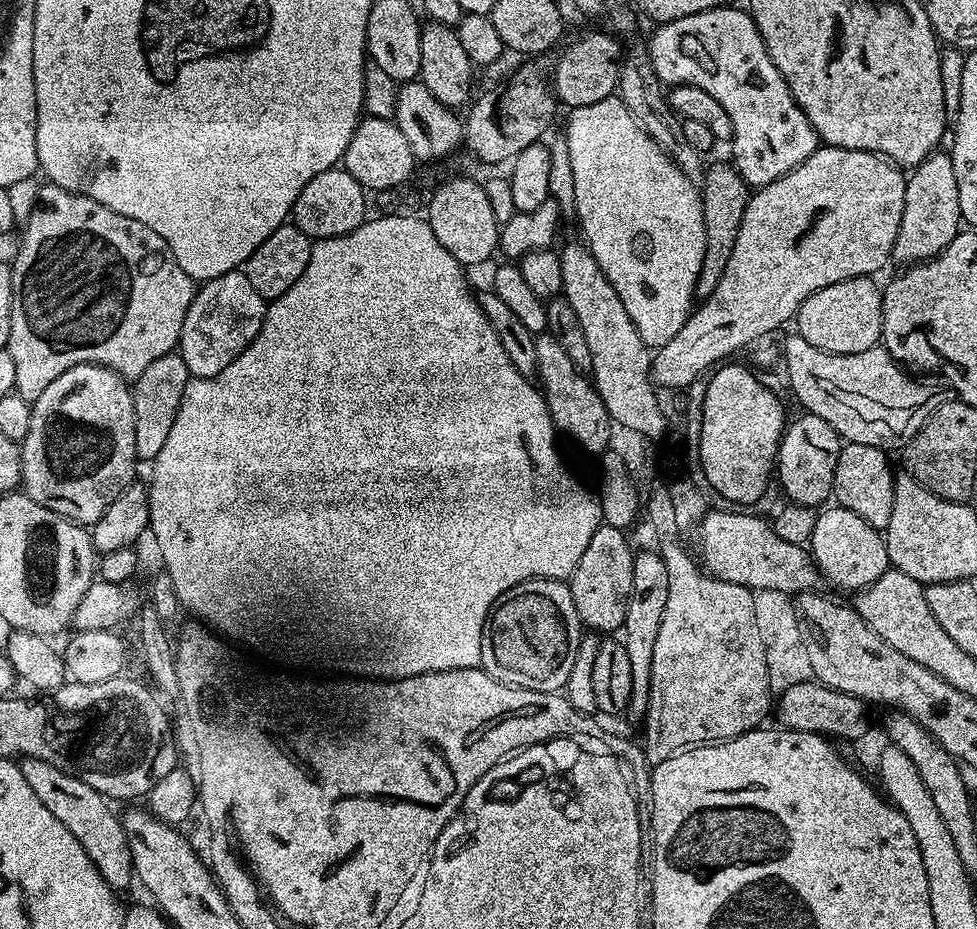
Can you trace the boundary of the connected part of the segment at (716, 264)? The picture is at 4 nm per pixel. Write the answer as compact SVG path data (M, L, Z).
M731 162L712 164L703 169L704 188L700 192L702 202L702 222L706 226L706 254L702 254L702 270L698 274L696 296L703 298L712 293L718 286L718 278L722 278L722 270L726 270L726 262L730 262L730 253L734 250L734 241L738 239L738 230L742 226L742 214L746 214L746 206L750 195L750 185L744 181L742 174Z

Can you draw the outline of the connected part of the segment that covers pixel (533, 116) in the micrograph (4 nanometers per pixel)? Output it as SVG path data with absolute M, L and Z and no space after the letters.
M544 58L529 59L527 62L524 62L528 64L522 65L521 68L518 69L517 72L514 73L513 76L510 77L509 80L505 82L505 84L500 84L497 86L497 88L492 88L489 90L489 92L482 93L480 97L478 97L479 95L477 95L475 99L471 101L470 109L472 108L472 113L469 114L468 120L466 116L466 119L463 121L464 138L463 138L462 144L465 149L468 147L469 150L472 151L473 154L476 155L477 158L480 159L482 163L484 164L504 164L505 163L504 165L507 165L509 162L515 160L518 154L522 154L522 150L526 150L526 146L530 146L531 144L537 143L537 141L539 141L541 137L543 137L540 135L542 135L543 132L546 131L547 128L551 126L552 119L554 119L556 116L556 108L558 109L558 101L552 91L552 86L549 80L550 64L547 64L547 62L544 60L547 60L547 59L544 59Z

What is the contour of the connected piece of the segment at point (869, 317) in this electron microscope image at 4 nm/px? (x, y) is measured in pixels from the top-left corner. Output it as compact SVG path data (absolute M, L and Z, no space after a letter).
M859 276L810 294L796 311L795 331L810 346L830 354L862 354L862 350L877 347L882 340L882 292L874 281L872 276Z

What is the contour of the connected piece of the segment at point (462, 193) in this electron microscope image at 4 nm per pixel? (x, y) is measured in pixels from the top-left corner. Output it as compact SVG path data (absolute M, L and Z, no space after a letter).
M460 176L457 180L448 180L436 188L436 193L428 200L426 219L430 230L434 230L434 238L454 254L461 266L480 264L497 251L500 243L500 225L494 218L494 209L490 206L490 198L486 198L486 190L478 179L467 180Z

